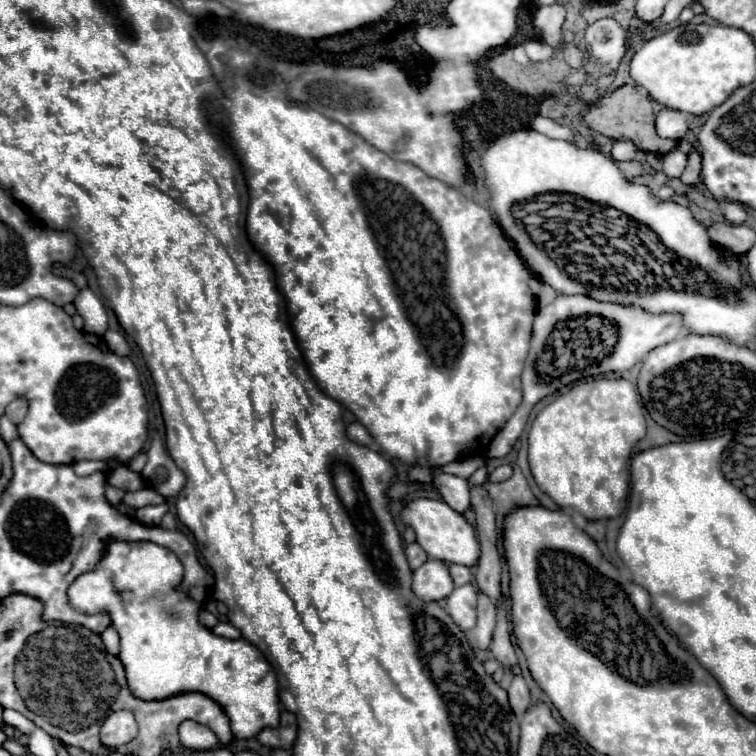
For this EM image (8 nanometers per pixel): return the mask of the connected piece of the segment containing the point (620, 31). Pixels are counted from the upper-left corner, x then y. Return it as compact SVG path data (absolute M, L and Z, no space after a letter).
M602 18L586 30L586 44L590 56L610 70L616 70L624 60L626 52L644 40L644 30L626 30L612 18Z

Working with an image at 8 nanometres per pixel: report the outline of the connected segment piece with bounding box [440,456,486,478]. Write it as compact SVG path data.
M474 456L474 458L464 458L464 460L456 460L456 462L450 462L446 464L444 468L440 466L440 470L444 474L452 474L452 476L460 476L460 478L468 478L472 476L480 466L486 464L486 458L480 458L480 456Z

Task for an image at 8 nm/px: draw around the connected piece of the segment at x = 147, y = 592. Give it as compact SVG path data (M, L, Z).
M112 542L108 544L100 566L94 572L86 572L72 582L68 598L70 604L84 614L102 610L110 614L112 626L120 634L118 658L126 668L128 686L134 696L142 700L164 700L180 692L202 692L222 706L222 710L230 718L230 728L236 738L256 738L264 728L278 728L278 684L266 656L262 656L262 652L258 652L254 644L242 638L220 638L204 628L198 622L200 604L196 604L188 594L176 590L180 580L182 564L172 550L154 542Z

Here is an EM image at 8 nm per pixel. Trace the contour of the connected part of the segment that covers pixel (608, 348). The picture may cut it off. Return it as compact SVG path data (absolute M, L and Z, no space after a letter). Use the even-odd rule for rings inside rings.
M556 296L554 302L540 308L534 316L534 332L530 340L530 352L526 358L526 366L522 372L522 390L524 400L514 412L514 416L506 422L506 426L494 436L490 442L488 456L502 458L510 454L512 446L520 438L530 410L546 396L578 382L584 378L608 374L608 372L626 372L638 362L646 358L646 354L670 340L682 336L682 318L674 314L648 314L640 308L624 308L618 304L598 302L588 296ZM588 316L600 316L606 324L592 326ZM612 332L612 342L610 342Z

